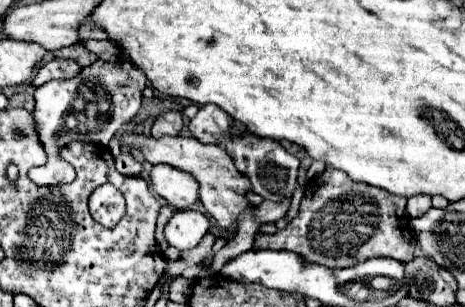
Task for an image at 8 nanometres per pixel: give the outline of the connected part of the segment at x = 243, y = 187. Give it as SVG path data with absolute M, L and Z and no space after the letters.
M126 133L122 137L122 145L126 145L128 149L132 149L132 147L140 149L152 165L168 163L172 167L192 173L200 183L200 201L204 203L206 211L216 219L216 223L226 231L234 231L238 225L238 217L246 211L254 209L254 205L246 197L252 191L252 183L248 183L246 175L240 175L240 171L234 167L228 153L218 145L206 145L192 137L190 139L186 139L186 137L152 139L146 135L132 135L132 133L130 135Z

